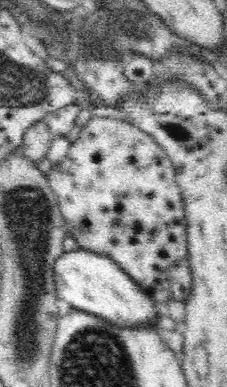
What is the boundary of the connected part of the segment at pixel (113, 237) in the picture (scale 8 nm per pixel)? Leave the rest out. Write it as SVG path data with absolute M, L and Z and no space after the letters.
M94 115L81 127L78 138L71 143L63 160L52 164L44 174L59 202L64 229L73 234L80 247L113 258L140 291L162 311L166 311L172 298L169 284L172 270L187 258L186 222L173 171L167 153L149 133L115 116Z

